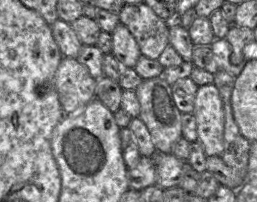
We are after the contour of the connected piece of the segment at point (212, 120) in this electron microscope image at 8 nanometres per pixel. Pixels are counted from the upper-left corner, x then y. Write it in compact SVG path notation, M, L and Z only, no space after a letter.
M214 84L198 87L193 115L196 120L198 141L204 153L221 156L223 152L224 111L218 89Z

